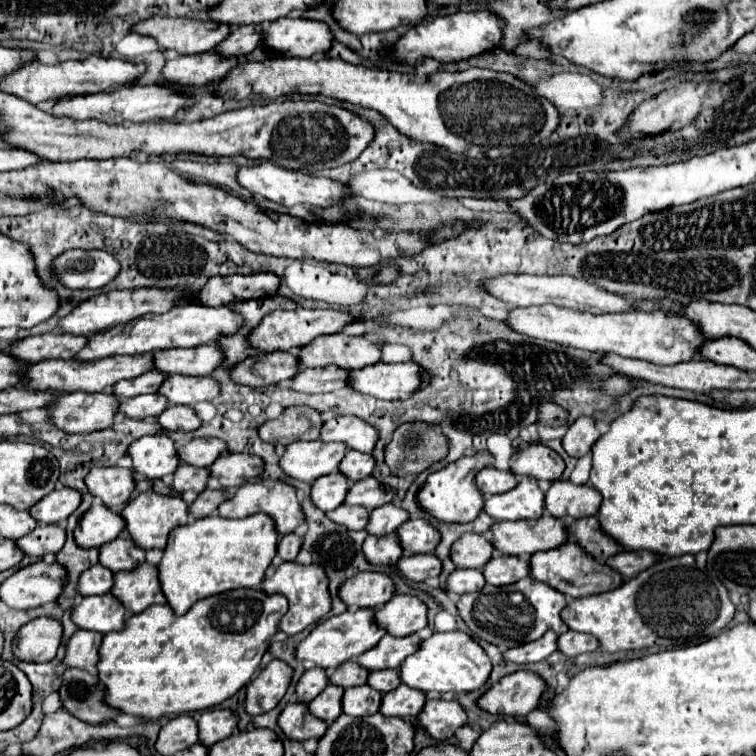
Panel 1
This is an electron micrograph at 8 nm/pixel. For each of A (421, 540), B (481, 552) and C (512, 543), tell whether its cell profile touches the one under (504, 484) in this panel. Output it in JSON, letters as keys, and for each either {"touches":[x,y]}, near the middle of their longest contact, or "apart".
{"A":"apart","B":"apart","C":"apart"}

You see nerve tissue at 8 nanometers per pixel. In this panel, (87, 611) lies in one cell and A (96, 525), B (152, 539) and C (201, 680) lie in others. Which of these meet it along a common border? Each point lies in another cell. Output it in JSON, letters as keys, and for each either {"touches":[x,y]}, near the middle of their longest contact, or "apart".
{"A":"apart","B":"apart","C":{"touches":[120,629]}}

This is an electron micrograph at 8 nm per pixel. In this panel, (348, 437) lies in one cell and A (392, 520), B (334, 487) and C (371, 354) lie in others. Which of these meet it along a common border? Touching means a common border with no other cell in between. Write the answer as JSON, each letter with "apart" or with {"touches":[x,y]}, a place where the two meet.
{"A":"apart","B":"apart","C":"apart"}

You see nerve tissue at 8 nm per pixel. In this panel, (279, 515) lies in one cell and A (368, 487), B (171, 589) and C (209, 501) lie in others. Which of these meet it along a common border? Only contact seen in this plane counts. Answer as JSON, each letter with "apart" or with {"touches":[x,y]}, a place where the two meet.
{"A":"apart","B":{"touches":[250,515]},"C":{"touches":[220,505]}}

